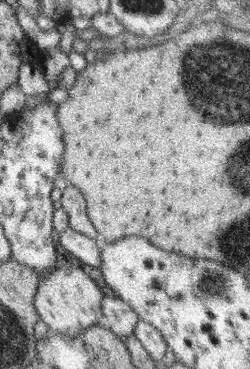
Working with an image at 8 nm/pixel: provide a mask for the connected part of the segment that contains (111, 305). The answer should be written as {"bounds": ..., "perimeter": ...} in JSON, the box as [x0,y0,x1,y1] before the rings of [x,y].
{"bounds":[101,297,140,339],"perimeter":[[[104,297],[101,303],[101,312],[105,317],[103,323],[121,339],[132,335],[140,320],[129,305],[117,297]]]}

